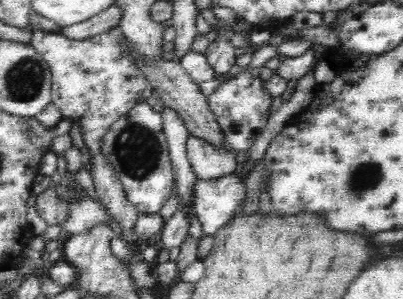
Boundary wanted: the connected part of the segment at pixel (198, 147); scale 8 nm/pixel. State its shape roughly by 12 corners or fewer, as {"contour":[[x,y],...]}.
{"contour":[[193,135],[186,156],[197,181],[231,177],[233,152]]}

